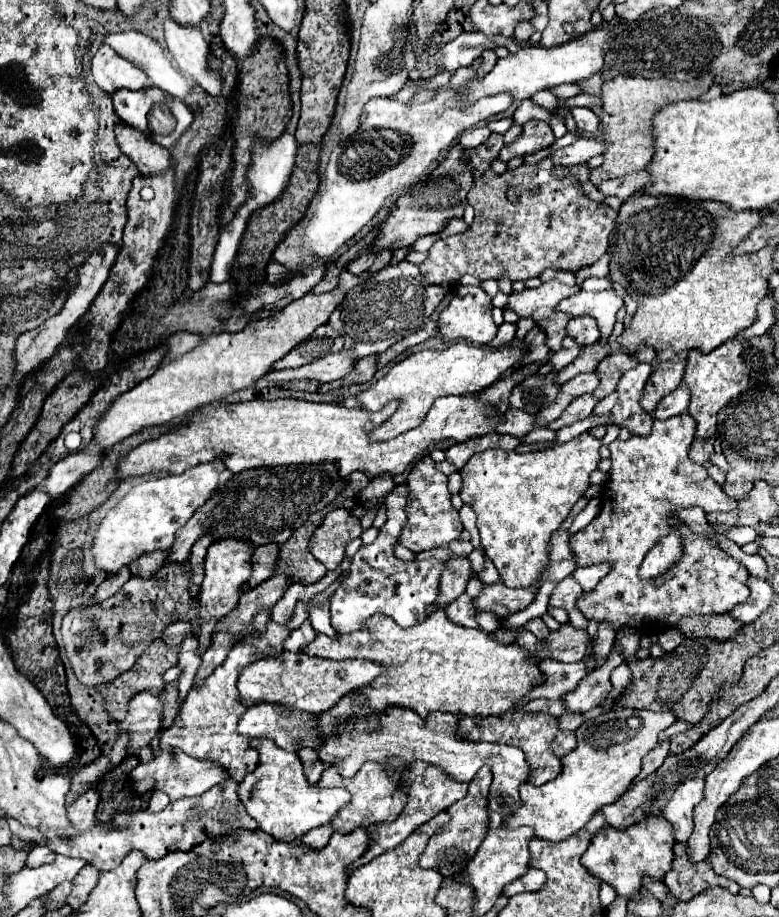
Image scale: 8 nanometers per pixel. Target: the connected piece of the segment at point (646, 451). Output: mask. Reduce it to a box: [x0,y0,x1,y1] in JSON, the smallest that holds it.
[568,412,748,632]

